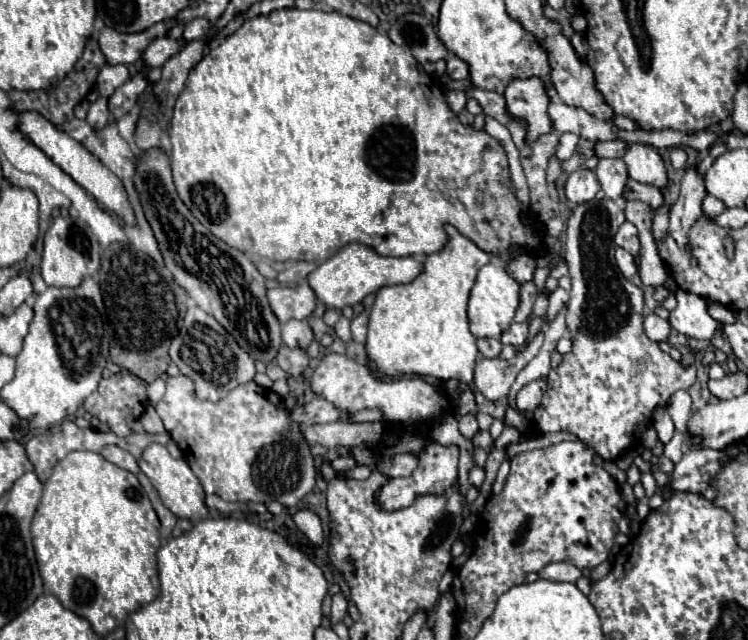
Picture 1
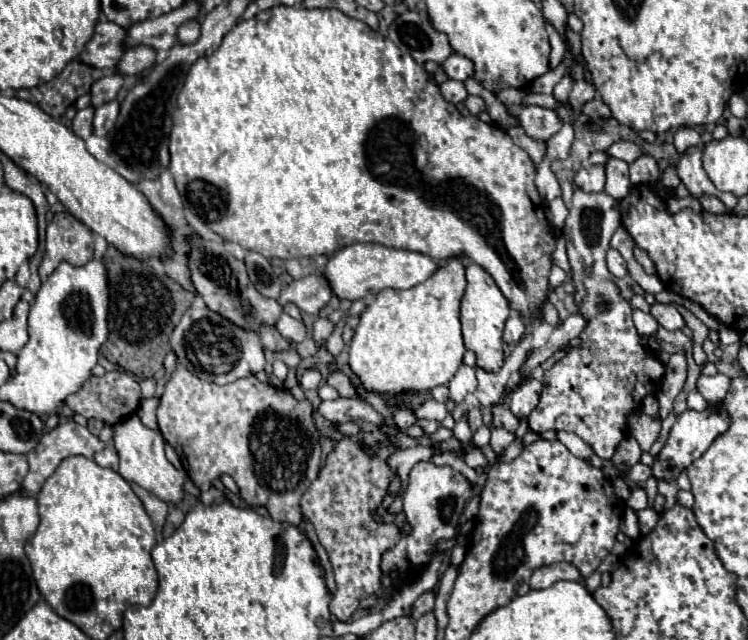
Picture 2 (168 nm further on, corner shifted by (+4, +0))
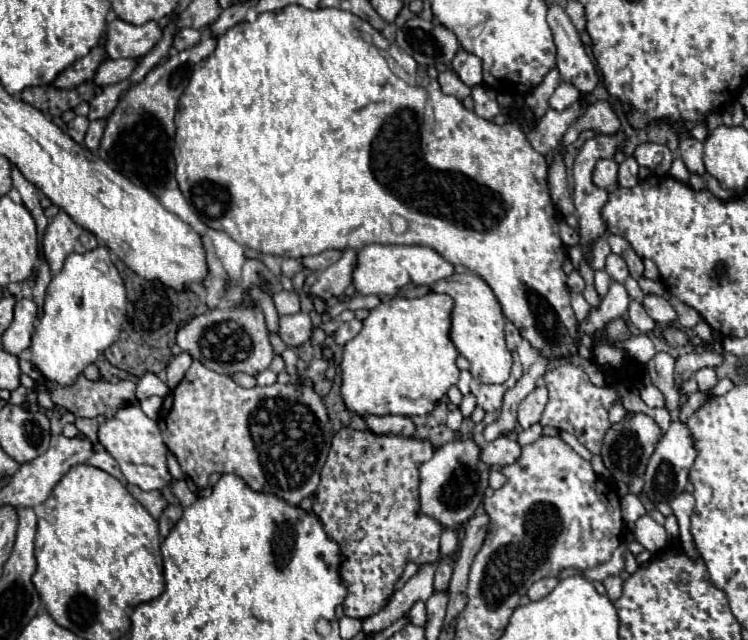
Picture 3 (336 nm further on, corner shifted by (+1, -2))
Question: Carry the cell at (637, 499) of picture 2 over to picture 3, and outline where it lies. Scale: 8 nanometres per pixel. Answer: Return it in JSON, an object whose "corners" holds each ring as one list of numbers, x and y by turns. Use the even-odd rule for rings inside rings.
{"corners":[[624,495,622,497,622,519,624,519,624,525,626,529,634,529,634,523,638,517,642,517,646,513,642,501,636,497,636,495]]}

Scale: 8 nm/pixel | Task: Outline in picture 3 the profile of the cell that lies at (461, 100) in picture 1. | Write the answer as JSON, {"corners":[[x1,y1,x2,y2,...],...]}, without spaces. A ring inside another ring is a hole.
{"corners":[[448,69,448,71,442,71,440,75,438,75,438,83,440,83,440,87,442,87,442,91,446,93,446,95,454,95,456,99,464,99,464,97,468,97,470,95,470,87,466,87,464,83,462,83,462,79,452,71,452,69]]}

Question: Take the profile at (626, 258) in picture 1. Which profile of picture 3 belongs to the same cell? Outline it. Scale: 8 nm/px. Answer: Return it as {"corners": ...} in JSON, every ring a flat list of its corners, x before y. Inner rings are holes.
{"corners":[[610,253,608,257,606,257,606,273,614,279,614,281,620,281,620,283,624,283,626,281,626,277,628,277,628,267,626,267,626,263,624,263,624,259,620,257,620,255,614,255,614,253]]}

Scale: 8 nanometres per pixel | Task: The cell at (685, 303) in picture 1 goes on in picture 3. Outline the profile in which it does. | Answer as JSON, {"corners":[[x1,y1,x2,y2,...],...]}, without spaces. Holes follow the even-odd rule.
{"corners":[[646,295,644,301,642,301,642,305,648,311,648,315,656,323,660,323,660,325,672,325,676,321,676,311,674,311,674,307,664,297]]}

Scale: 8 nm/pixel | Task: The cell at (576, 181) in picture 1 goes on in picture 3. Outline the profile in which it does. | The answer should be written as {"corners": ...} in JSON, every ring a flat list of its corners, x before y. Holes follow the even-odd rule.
{"corners":[[602,159,594,169,594,183,602,189,612,187,618,181,618,163,614,159]]}

